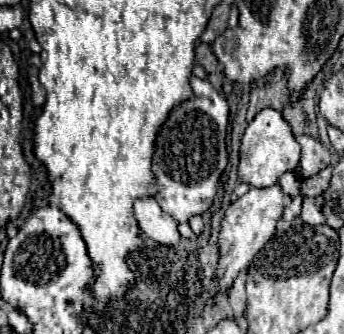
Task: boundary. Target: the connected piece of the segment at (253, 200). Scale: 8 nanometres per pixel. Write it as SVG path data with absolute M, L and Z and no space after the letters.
M280 185L260 189L252 187L246 195L242 195L226 209L220 229L220 261L218 261L218 277L222 289L232 287L238 273L244 271L252 263L254 255L268 243L270 235L274 235L276 231L278 219L282 217L282 209L284 209L284 193Z

